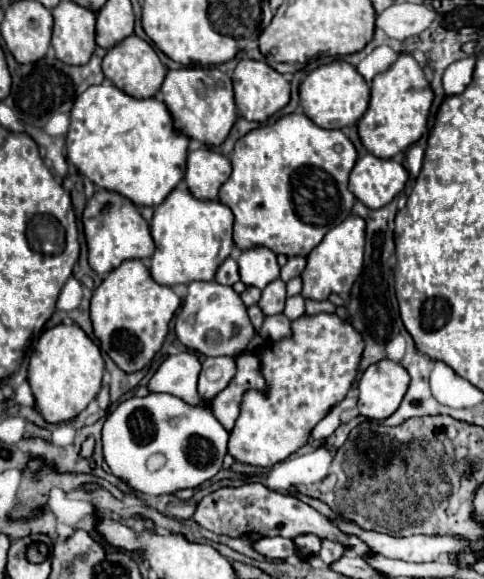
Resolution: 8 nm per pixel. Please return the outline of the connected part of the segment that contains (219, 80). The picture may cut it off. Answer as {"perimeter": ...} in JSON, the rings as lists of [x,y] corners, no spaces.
{"perimeter":[[[192,67],[192,69],[176,69],[166,75],[166,81],[160,89],[162,101],[166,103],[174,129],[190,139],[196,139],[204,145],[218,147],[228,137],[238,113],[234,103],[232,79],[216,67]]]}

